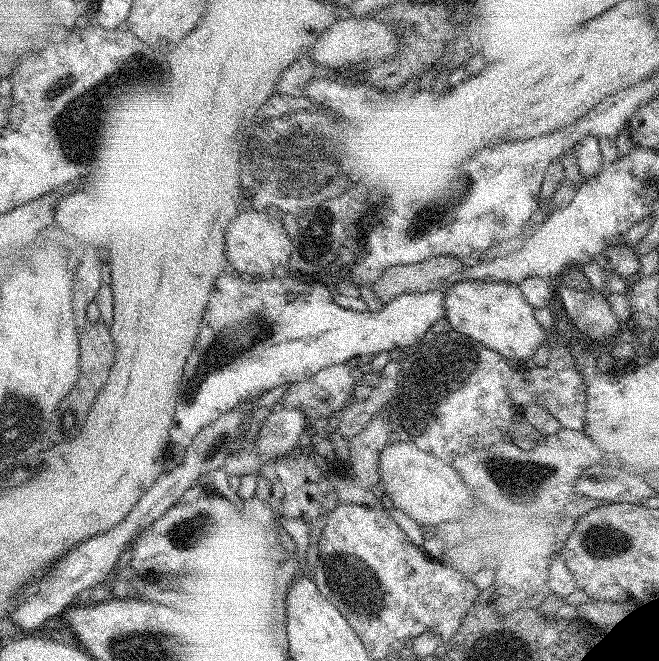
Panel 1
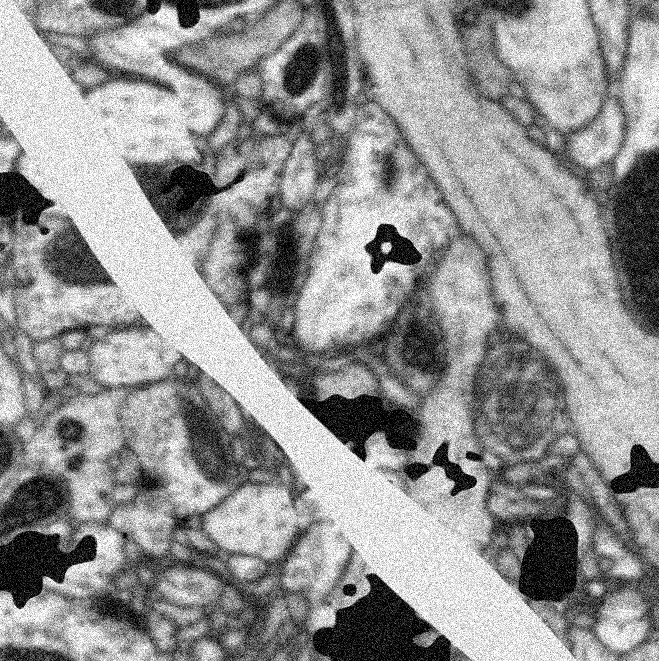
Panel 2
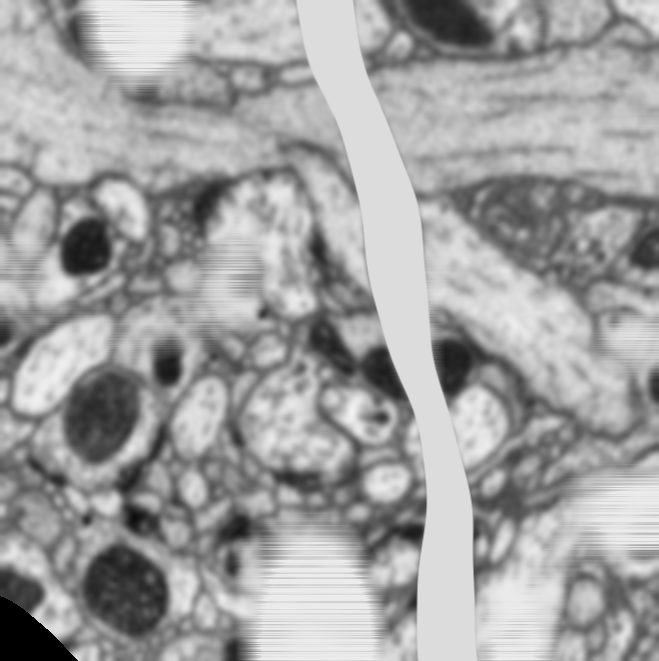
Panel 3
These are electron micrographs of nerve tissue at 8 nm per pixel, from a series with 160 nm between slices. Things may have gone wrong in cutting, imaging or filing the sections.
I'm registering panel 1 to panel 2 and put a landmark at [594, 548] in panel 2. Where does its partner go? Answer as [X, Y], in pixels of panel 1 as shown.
[400, 0]

